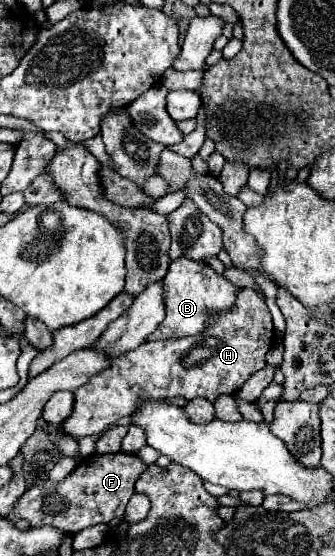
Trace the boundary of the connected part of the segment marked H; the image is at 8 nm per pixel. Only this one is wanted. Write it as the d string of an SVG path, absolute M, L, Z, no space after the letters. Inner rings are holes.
M253 288L239 290L235 310L219 314L203 334L181 340L143 342L135 350L115 358L109 370L99 372L87 384L75 390L73 414L61 424L73 438L103 432L105 426L137 410L139 400L181 396L185 400L205 398L215 402L223 394L235 394L241 386L265 366L265 356L275 336L267 304Z

